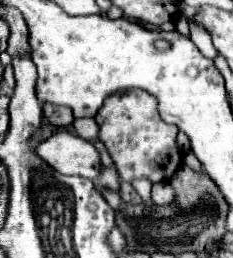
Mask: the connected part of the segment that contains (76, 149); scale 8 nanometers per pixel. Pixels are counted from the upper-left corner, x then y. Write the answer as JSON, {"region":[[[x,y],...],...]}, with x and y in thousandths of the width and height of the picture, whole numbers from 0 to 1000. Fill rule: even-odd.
{"region":[[[283,504],[240,512],[163,558],[155,597],[197,636],[215,636],[215,651],[283,682],[352,682],[403,698],[438,651],[429,597],[395,550]]]}

